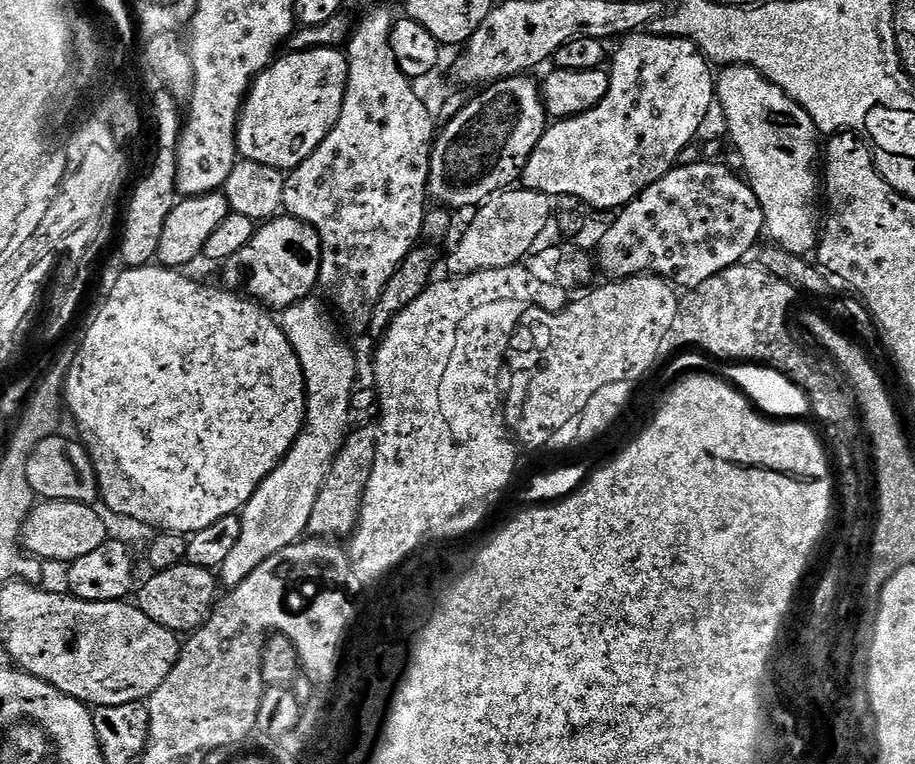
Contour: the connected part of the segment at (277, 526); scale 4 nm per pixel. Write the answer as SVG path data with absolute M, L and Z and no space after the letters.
M316 298L299 300L281 313L281 328L304 375L304 425L296 435L296 440L285 451L283 460L241 508L240 536L218 568L219 581L227 589L240 585L266 558L297 543L307 533L318 490L322 490L328 467L334 462L336 451L344 442L344 423L348 420L352 387L356 384L356 356L351 346L344 341L345 333L338 327L333 313L321 304Z

